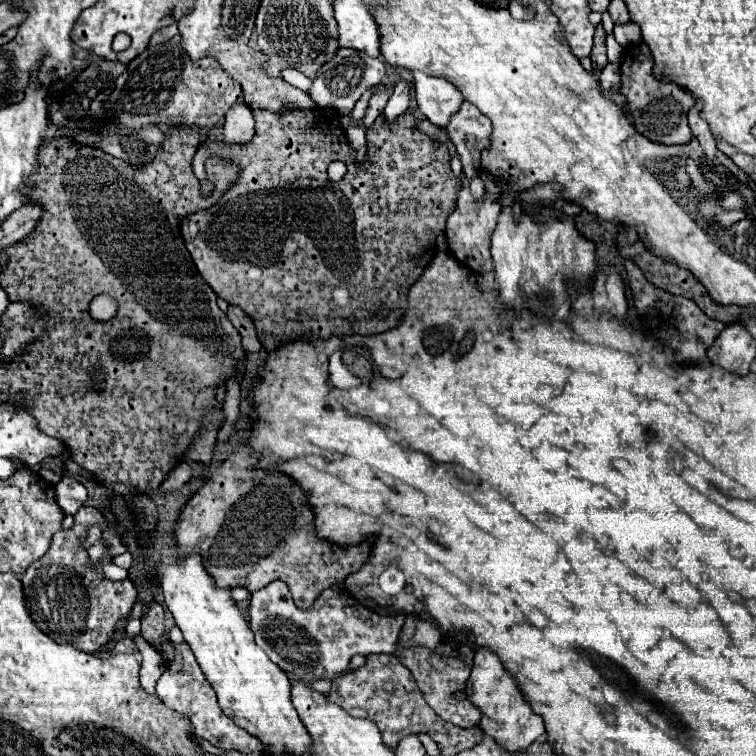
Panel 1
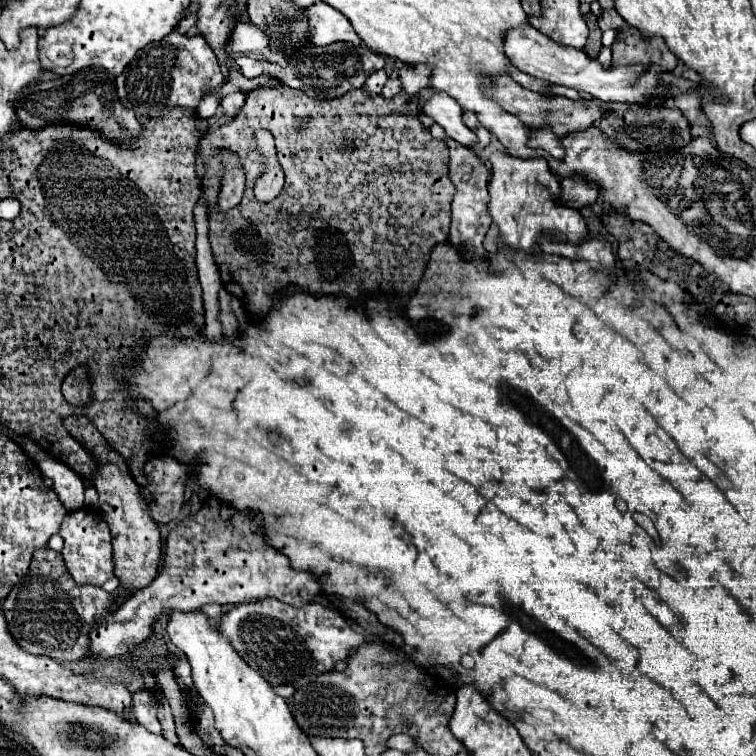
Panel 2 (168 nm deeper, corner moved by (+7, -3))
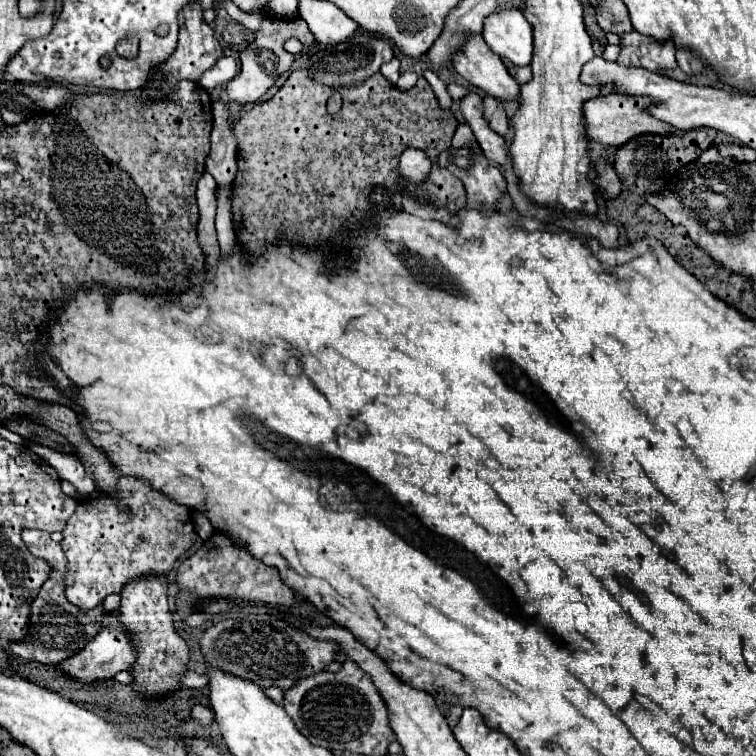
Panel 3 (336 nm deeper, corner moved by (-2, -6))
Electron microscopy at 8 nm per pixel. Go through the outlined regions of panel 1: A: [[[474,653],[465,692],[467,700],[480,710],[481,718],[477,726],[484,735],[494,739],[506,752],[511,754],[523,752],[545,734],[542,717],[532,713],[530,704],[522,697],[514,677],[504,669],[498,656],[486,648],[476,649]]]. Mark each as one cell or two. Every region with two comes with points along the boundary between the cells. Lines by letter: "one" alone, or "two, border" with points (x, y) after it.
A: one

